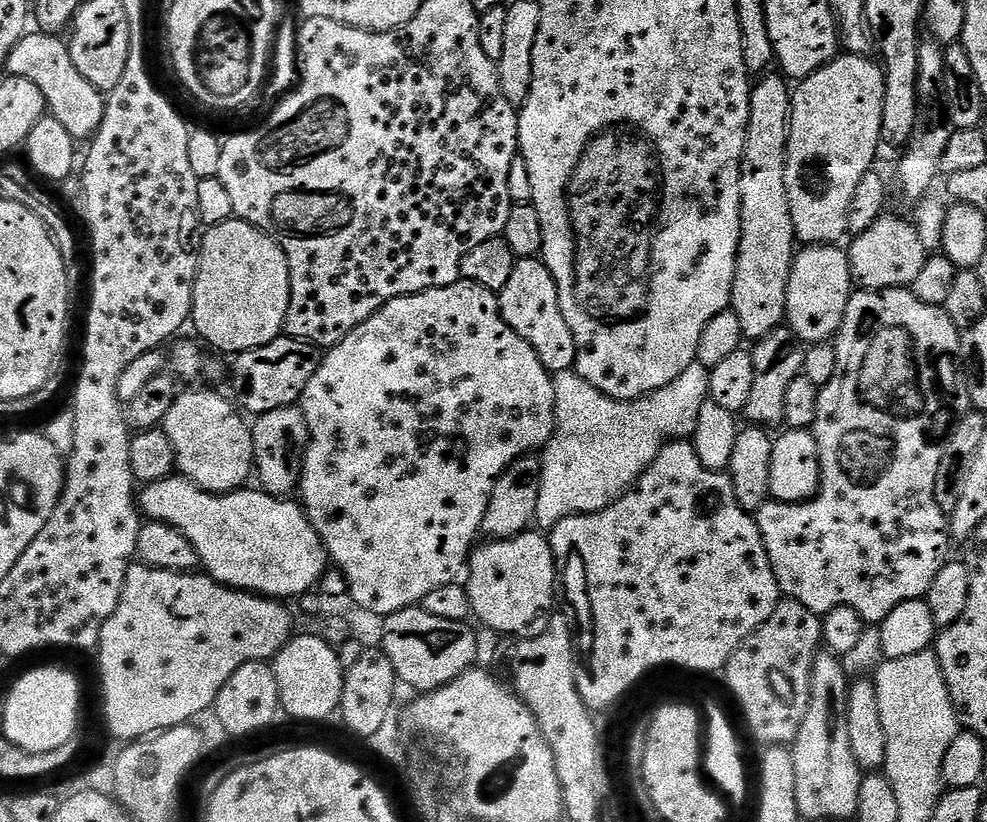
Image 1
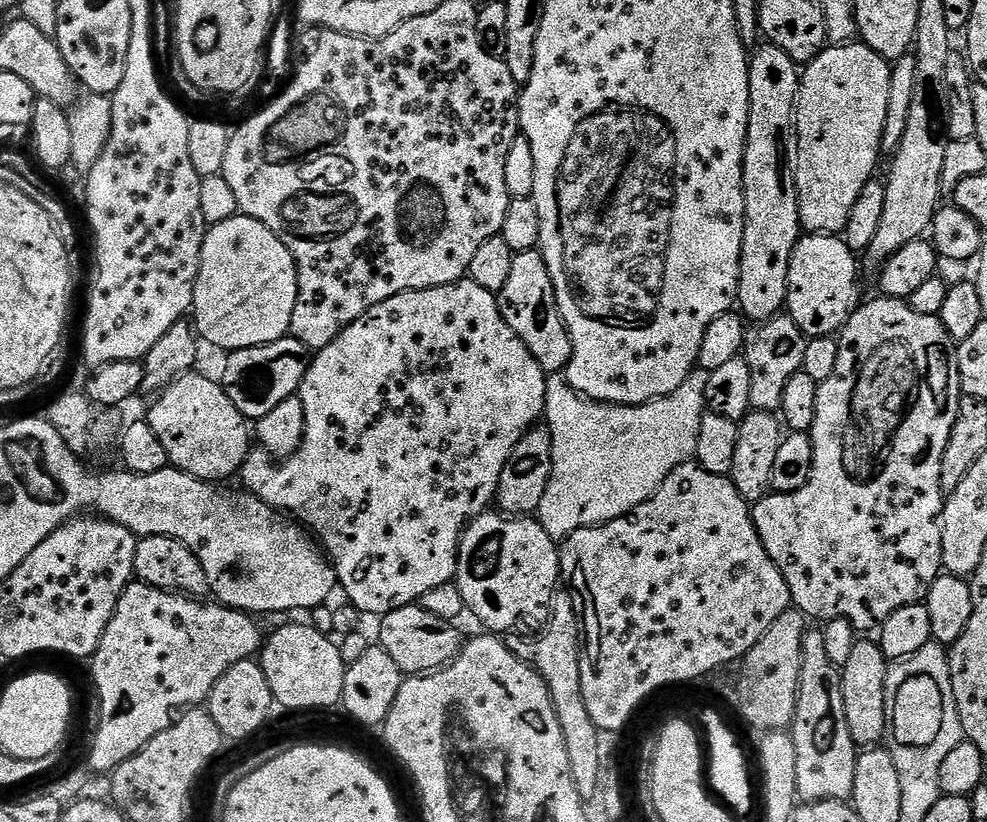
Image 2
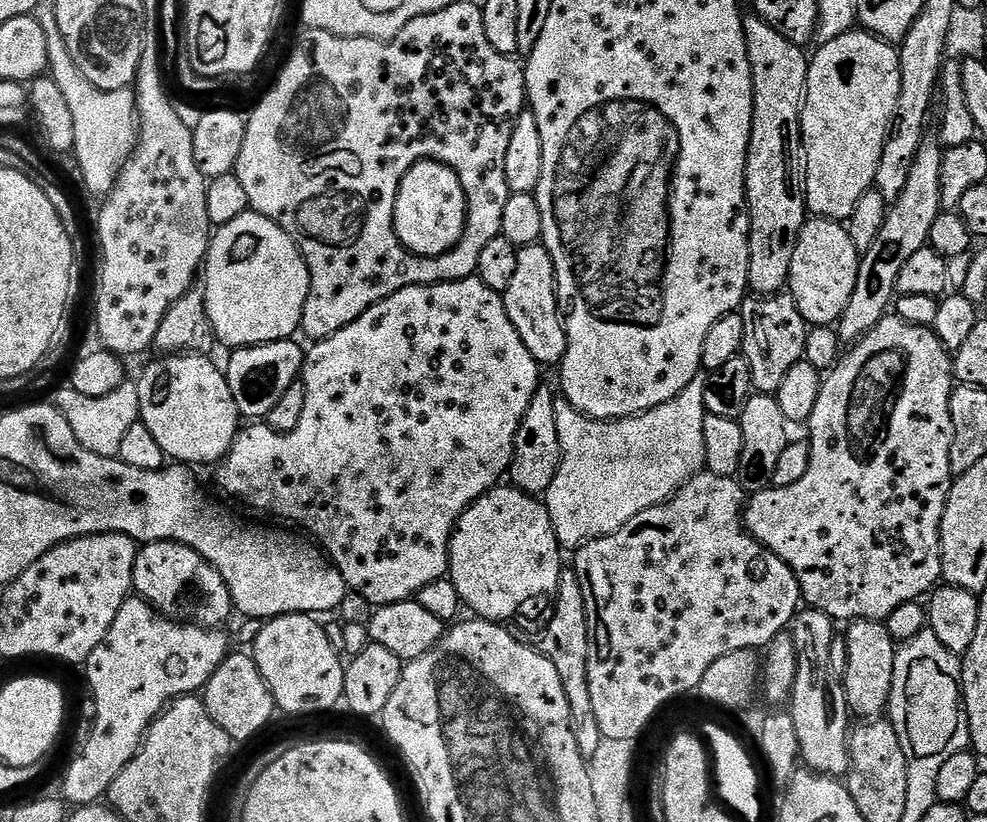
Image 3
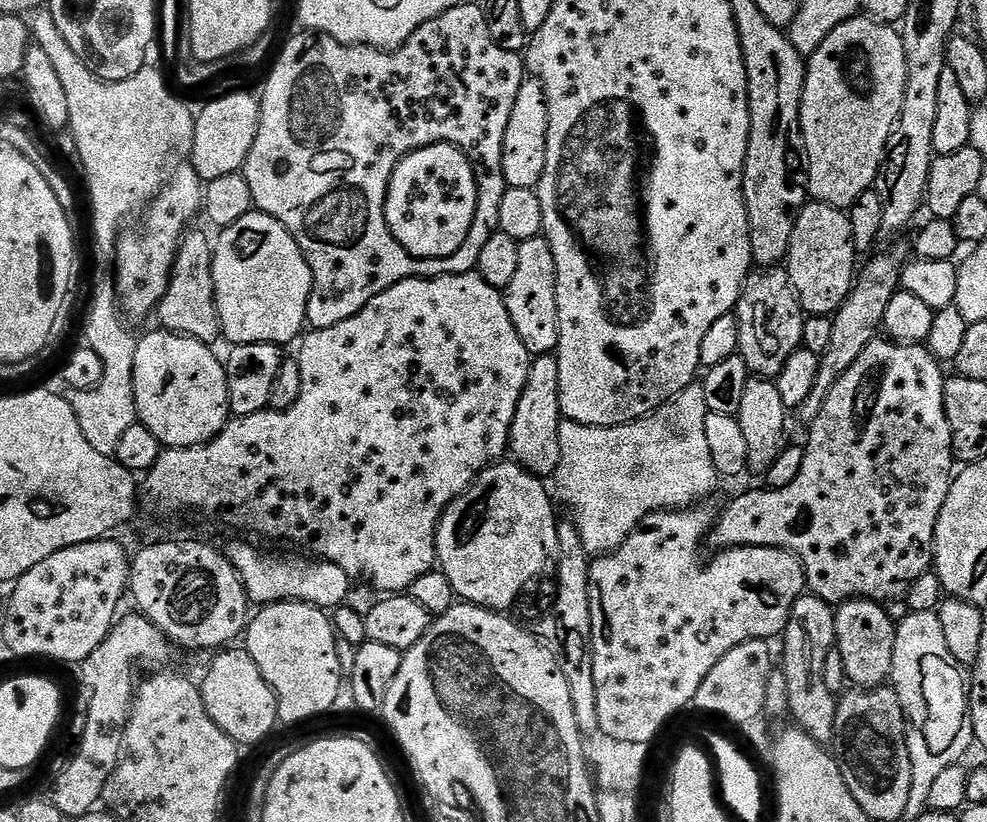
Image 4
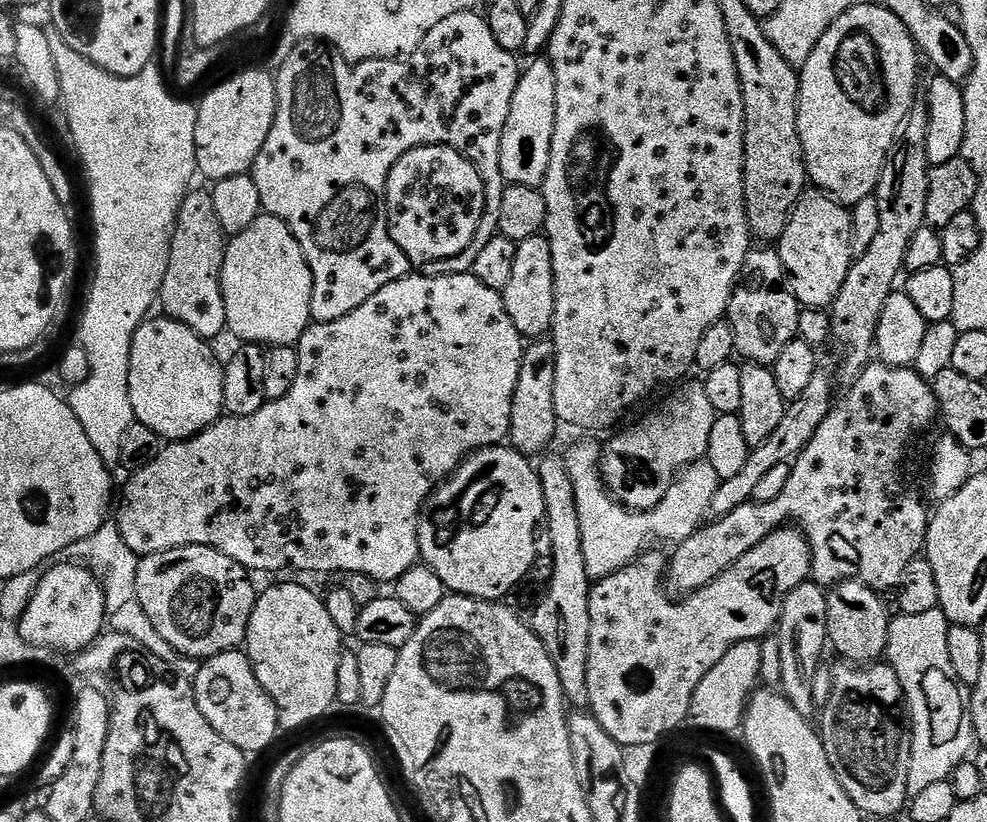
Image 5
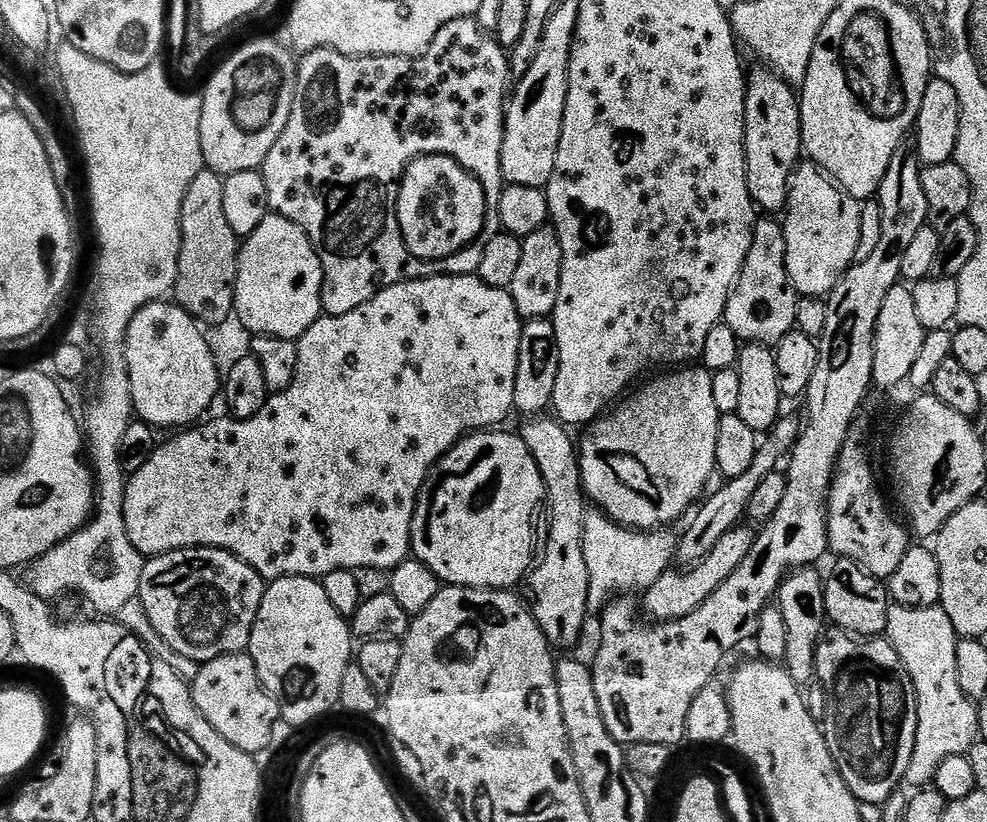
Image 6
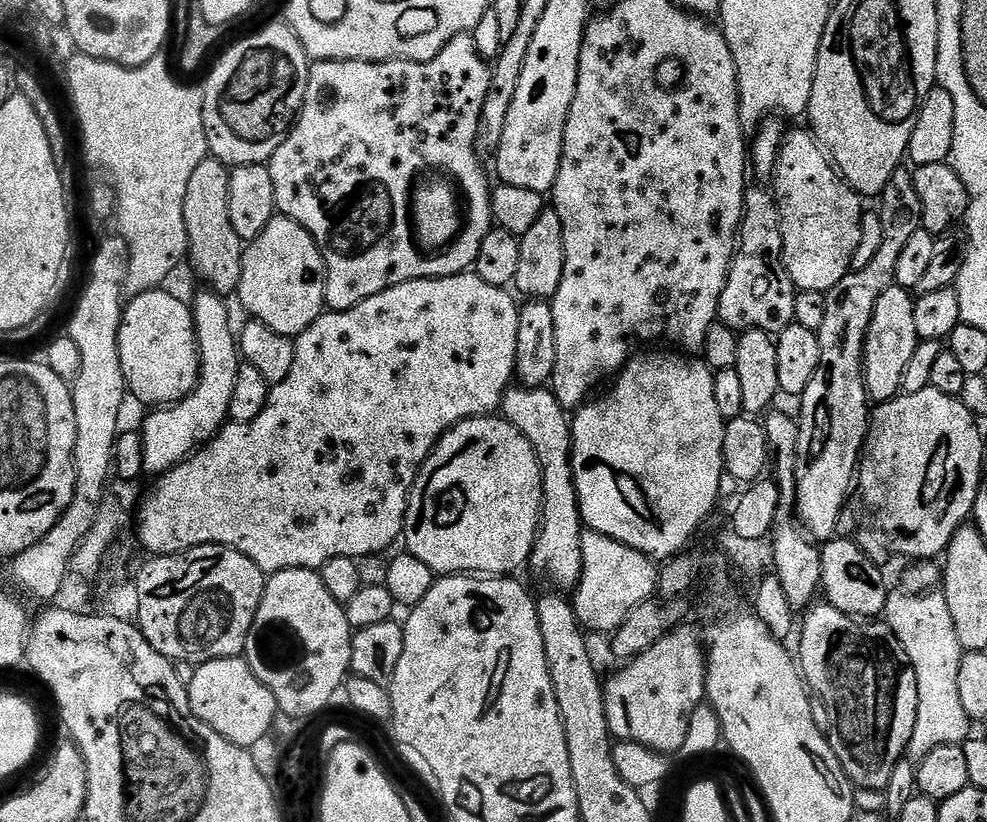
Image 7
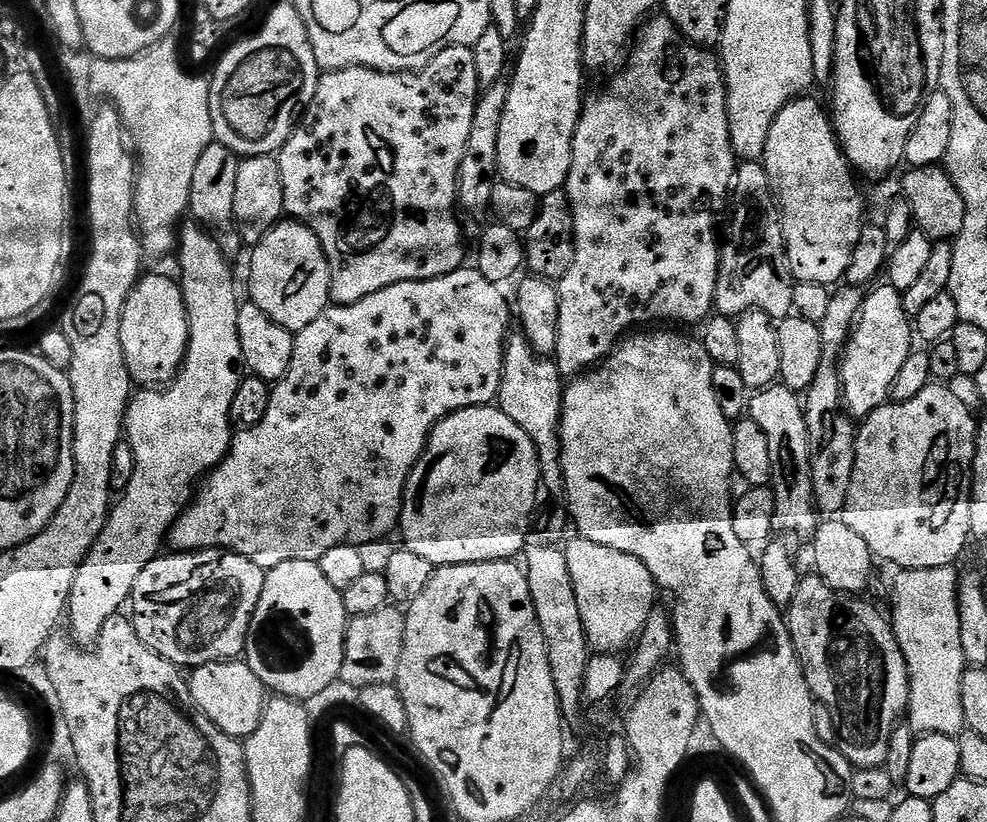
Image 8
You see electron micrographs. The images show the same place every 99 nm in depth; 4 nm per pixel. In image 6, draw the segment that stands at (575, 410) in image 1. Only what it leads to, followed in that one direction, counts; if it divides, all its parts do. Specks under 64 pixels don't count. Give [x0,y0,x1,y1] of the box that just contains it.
[582,510,677,613]

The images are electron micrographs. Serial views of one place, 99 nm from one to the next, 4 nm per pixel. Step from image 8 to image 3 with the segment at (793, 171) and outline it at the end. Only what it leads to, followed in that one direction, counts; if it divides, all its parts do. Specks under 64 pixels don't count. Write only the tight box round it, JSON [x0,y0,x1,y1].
[786,218,861,326]

